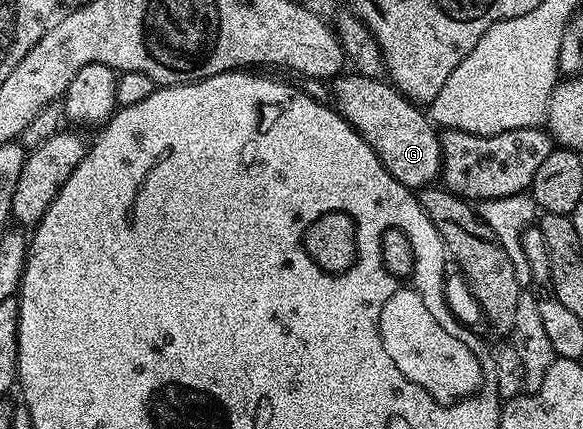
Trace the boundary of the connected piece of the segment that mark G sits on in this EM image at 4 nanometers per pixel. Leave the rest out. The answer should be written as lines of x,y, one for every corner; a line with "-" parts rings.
349,71
338,76
332,82
331,88
335,94
335,108
341,114
341,118
347,123
351,123
353,130
369,144
371,151
375,151
375,155
379,155
383,167
387,167
387,171
391,171
391,175
395,175
395,179
399,179
399,183
403,183
403,187
420,191
432,186
440,178
441,139
438,130
428,116
408,97
397,92
388,80
363,77
356,71

